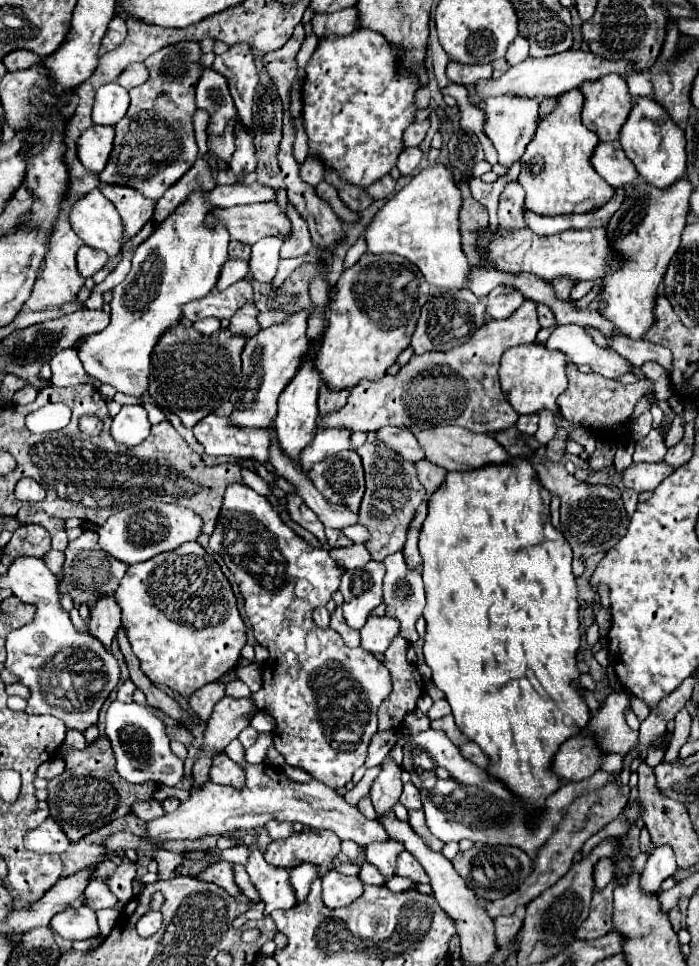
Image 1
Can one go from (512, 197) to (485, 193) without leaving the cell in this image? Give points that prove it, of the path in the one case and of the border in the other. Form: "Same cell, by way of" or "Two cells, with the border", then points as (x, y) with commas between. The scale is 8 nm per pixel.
Two cells, with the border (500, 227), (499, 218), (497, 218), (499, 198), (501, 197), (503, 190), (505, 190), (505, 188), (510, 183), (518, 182)

